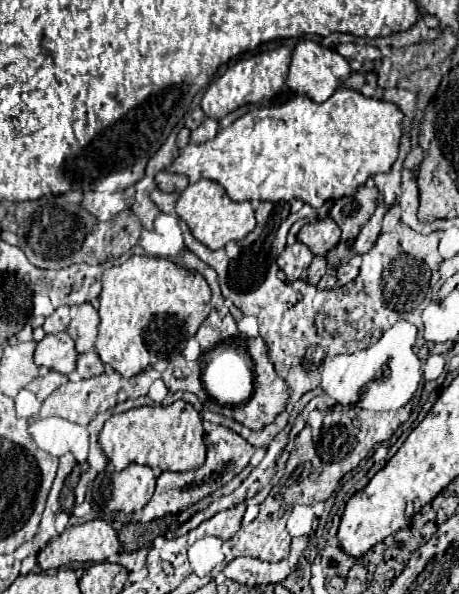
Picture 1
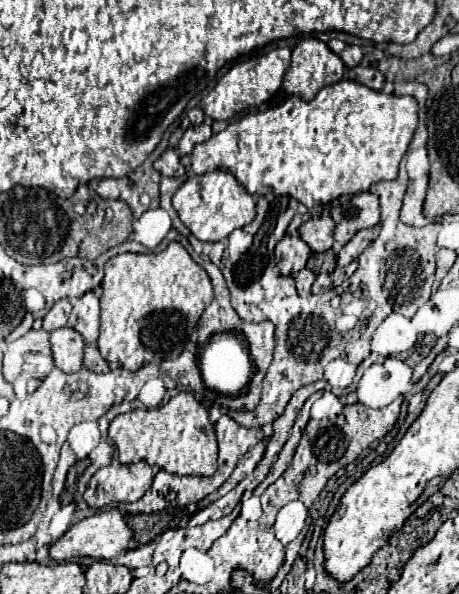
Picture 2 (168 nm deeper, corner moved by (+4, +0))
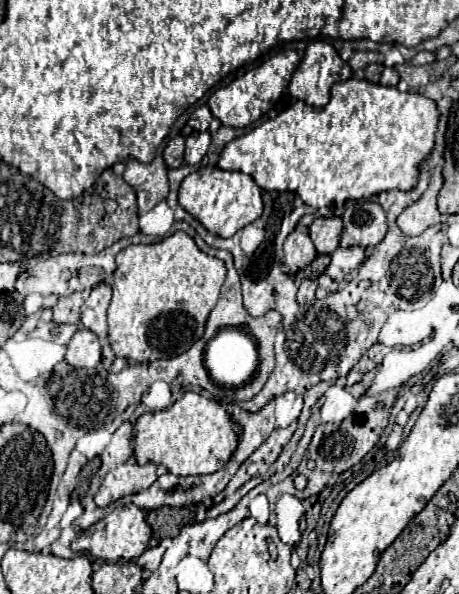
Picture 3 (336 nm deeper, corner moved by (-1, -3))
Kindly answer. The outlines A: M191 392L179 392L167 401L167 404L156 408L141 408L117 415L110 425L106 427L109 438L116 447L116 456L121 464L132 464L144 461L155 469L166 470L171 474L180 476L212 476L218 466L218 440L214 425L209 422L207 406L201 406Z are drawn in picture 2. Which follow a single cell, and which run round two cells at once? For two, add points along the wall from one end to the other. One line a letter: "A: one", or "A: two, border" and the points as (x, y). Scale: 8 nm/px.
A: one

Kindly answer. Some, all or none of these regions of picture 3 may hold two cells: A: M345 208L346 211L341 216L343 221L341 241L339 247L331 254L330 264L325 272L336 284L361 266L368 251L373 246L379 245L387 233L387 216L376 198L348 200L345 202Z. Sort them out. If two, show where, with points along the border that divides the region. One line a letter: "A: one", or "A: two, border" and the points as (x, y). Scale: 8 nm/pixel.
A: two, border (339, 247), (358, 245), (369, 249)

